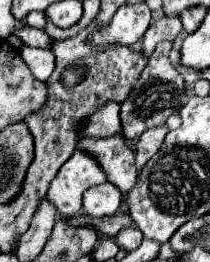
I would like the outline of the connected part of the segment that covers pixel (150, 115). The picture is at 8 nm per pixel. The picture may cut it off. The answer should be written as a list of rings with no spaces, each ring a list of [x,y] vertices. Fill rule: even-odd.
[[[161,41],[155,47],[151,61],[145,65],[143,73],[139,75],[133,89],[129,91],[127,99],[121,103],[121,123],[123,123],[123,135],[127,139],[139,139],[143,131],[165,125],[165,113],[167,111],[175,113],[183,105],[181,97],[185,93],[185,81],[171,65],[169,51],[171,51],[171,41]]]

